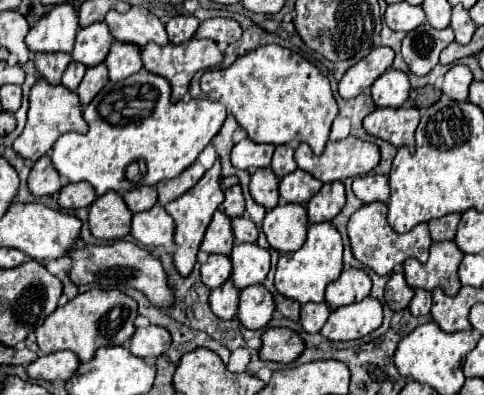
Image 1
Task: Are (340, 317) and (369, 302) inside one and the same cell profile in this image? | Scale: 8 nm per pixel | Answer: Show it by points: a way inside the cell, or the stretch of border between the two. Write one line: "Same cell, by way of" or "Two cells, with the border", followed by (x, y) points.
Same cell, by way of (354, 311)

